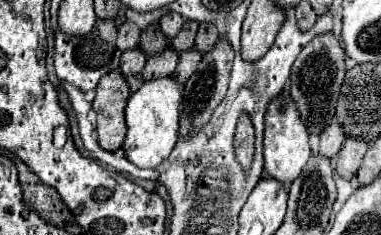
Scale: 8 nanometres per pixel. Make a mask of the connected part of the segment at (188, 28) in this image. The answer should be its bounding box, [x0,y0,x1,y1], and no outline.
[171,22,199,52]

